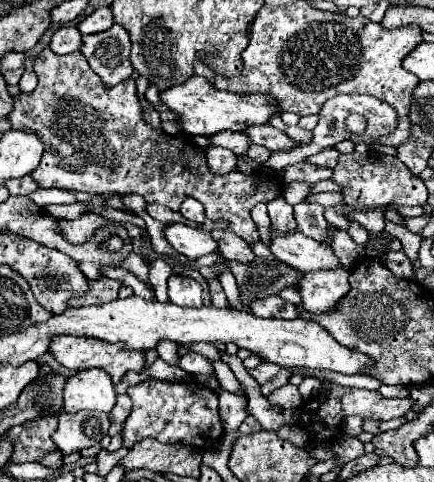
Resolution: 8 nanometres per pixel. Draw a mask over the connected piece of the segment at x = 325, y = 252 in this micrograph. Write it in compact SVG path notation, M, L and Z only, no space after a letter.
M271 231L271 235L273 235L273 241L269 245L271 253L279 261L287 263L289 267L301 273L341 267L341 261L335 257L329 243L319 243L315 239L309 239L299 231L287 235Z

